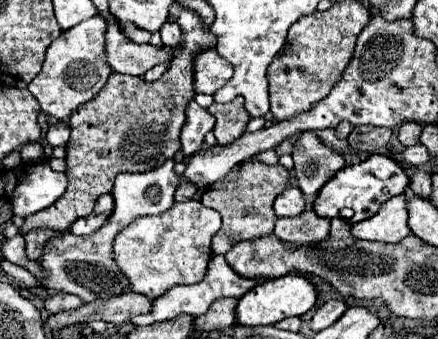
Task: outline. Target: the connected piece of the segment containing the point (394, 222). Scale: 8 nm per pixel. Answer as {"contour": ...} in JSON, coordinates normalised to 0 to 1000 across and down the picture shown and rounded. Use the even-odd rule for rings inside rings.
{"contour":[[[929,563],[920,575],[888,587],[861,634],[824,658],[811,658],[806,693],[833,711],[874,711],[874,717],[902,717],[929,699],[938,687],[929,664],[929,593],[938,575],[943,569]]]}

